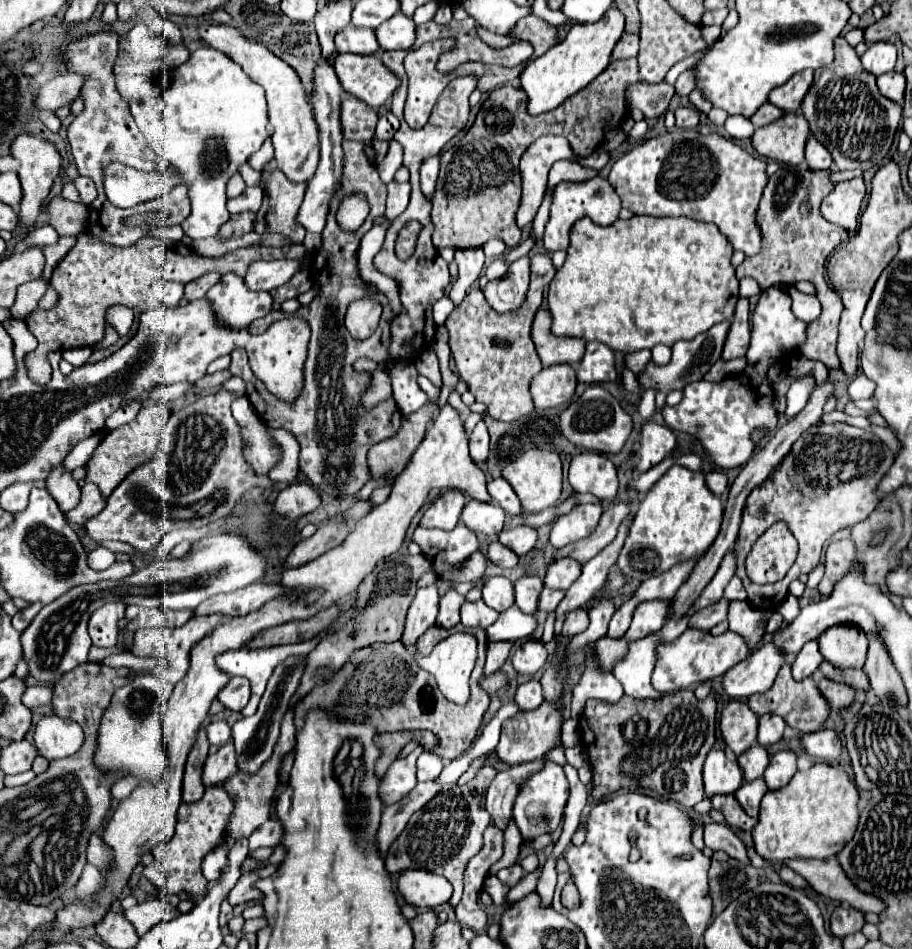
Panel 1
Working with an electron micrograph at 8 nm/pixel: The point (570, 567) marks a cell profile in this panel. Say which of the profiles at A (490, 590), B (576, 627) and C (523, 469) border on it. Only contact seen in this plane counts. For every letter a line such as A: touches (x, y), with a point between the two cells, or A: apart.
A: apart
B: apart
C: apart

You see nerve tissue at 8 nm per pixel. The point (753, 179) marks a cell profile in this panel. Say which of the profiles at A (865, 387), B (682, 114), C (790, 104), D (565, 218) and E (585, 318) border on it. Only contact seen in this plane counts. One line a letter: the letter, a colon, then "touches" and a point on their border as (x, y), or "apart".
A: apart
B: touches (686, 129)
C: apart
D: touches (615, 191)
E: touches (693, 219)

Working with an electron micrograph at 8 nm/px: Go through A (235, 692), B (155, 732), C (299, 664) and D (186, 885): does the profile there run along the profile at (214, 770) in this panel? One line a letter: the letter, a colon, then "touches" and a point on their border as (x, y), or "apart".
A: apart
B: apart
C: touches (235, 755)
D: touches (213, 785)

